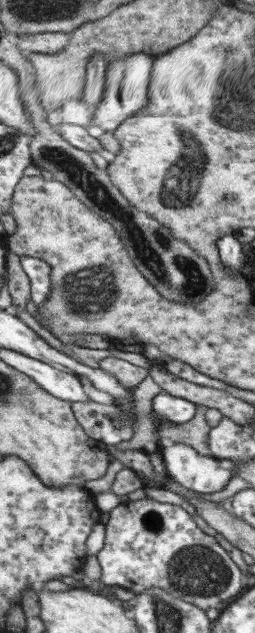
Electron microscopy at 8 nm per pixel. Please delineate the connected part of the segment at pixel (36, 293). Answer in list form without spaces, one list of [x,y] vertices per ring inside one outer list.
[[[23,255],[18,261],[25,276],[28,277],[28,283],[31,285],[33,305],[35,307],[43,305],[45,299],[48,299],[50,292],[53,291],[50,265],[43,260],[24,257]]]

